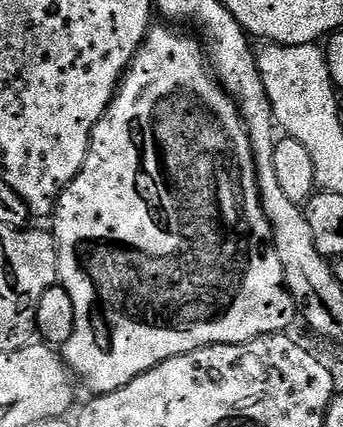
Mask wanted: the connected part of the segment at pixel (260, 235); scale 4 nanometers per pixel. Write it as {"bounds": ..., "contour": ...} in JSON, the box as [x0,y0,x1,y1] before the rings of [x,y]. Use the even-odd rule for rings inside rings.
{"bounds":[51,24,298,395],"contour":[[[156,24],[149,29],[107,112],[92,129],[86,164],[56,201],[51,219],[58,256],[56,276],[59,285],[70,292],[70,300],[74,300],[74,332],[62,347],[62,357],[73,375],[92,389],[93,395],[114,392],[179,354],[189,354],[207,346],[242,344],[267,334],[285,333],[289,329],[287,326],[298,318],[296,302],[284,283],[282,260],[278,260],[278,252],[274,248],[272,226],[261,206],[256,159],[252,141],[241,120],[239,105],[225,93],[212,73],[203,45],[195,37],[192,39],[179,34],[176,31],[179,29],[171,25],[160,25],[164,26]]]}

